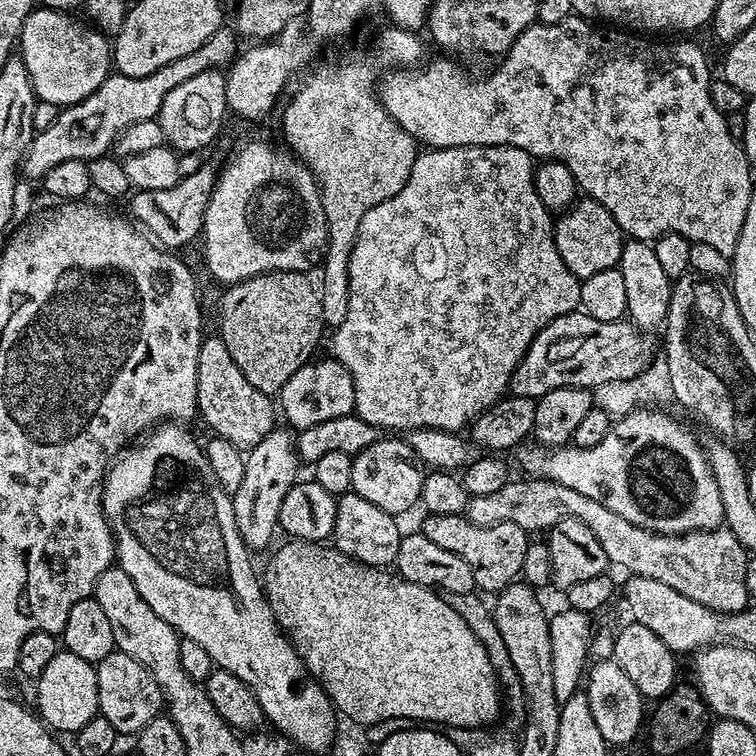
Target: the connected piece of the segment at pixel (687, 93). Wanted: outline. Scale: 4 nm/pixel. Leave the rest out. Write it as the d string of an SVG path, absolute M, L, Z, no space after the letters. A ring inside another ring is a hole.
M573 14L565 18L561 24L537 22L531 24L526 30L522 30L522 34L518 34L518 38L510 46L507 56L499 61L500 72L494 73L493 76L471 80L459 68L461 67L459 63L448 58L432 61L429 59L423 66L400 66L395 70L385 71L388 73L385 76L383 73L379 81L378 95L384 104L384 109L394 118L394 122L398 122L398 126L402 126L402 130L406 130L406 134L410 134L413 140L429 149L510 146L518 150L526 150L526 154L541 161L557 160L570 170L570 174L574 174L577 189L587 199L597 200L602 206L606 206L606 210L610 210L614 222L618 222L625 237L654 242L662 234L677 232L687 240L706 242L706 246L714 246L720 253L731 258L736 253L738 234L742 234L742 222L746 222L746 206L750 206L750 194L754 191L752 168L748 165L748 156L730 134L724 121L725 113L720 112L710 98L710 86L714 76L713 73L708 73L708 60L704 57L703 50L698 45L691 44L688 41L691 39L688 38L673 39L676 40L673 44L659 44L656 40L659 39L645 38L628 30L613 30L608 26L597 26L593 21Z

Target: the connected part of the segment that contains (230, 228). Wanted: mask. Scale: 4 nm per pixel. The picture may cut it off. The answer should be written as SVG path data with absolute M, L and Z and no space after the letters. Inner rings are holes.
M252 140L242 145L224 172L222 168L217 175L212 197L206 206L202 241L208 272L214 279L221 280L221 285L237 284L267 272L308 274L324 259L328 247L328 223L322 210L320 183L303 161L297 160L291 151L280 148L264 140Z

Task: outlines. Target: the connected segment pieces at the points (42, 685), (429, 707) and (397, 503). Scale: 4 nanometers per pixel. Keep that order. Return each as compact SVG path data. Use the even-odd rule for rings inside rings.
M57 650L35 684L35 711L53 733L74 734L82 730L82 726L86 726L86 722L90 722L90 718L94 718L99 713L96 665L86 662L86 658L78 658L78 654Z
M289 539L268 560L268 569L262 572L262 587L264 597L268 599L270 610L280 624L280 629L296 647L297 654L308 667L308 675L324 688L324 693L332 700L333 706L341 717L349 716L359 726L377 724L384 719L406 718L415 722L427 722L432 726L449 728L480 728L487 729L500 716L500 684L496 681L496 672L492 669L493 657L488 655L482 642L475 637L460 614L452 610L443 601L441 593L418 586L414 582L404 580L399 574L393 574L384 568L375 568L350 559L346 554L339 552L334 546L315 540Z
M392 439L396 440L376 440L370 446L366 446L366 450L352 457L354 474L351 491L366 498L366 502L374 502L378 510L386 510L390 515L399 517L400 512L408 512L412 507L417 507L426 472L407 439Z

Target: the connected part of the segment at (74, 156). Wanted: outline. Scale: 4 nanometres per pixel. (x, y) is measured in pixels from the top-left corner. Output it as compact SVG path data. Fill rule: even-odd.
M222 26L210 38L206 38L206 42L202 42L202 46L198 46L198 50L186 54L186 58L178 58L175 62L169 62L167 66L162 66L162 70L154 70L154 74L146 74L146 78L109 74L102 82L102 86L98 86L98 90L94 90L94 94L90 94L90 98L82 98L82 102L61 107L56 113L54 122L50 122L50 126L46 126L46 130L33 135L28 152L24 155L23 175L26 174L30 179L40 182L43 181L46 170L58 166L58 162L99 160L100 157L109 155L113 151L118 137L126 129L134 127L138 122L146 122L159 117L162 102L166 98L166 94L170 94L170 90L174 90L174 86L182 86L182 82L194 78L194 74L227 69L238 55L236 40L238 41L237 33L231 27Z

